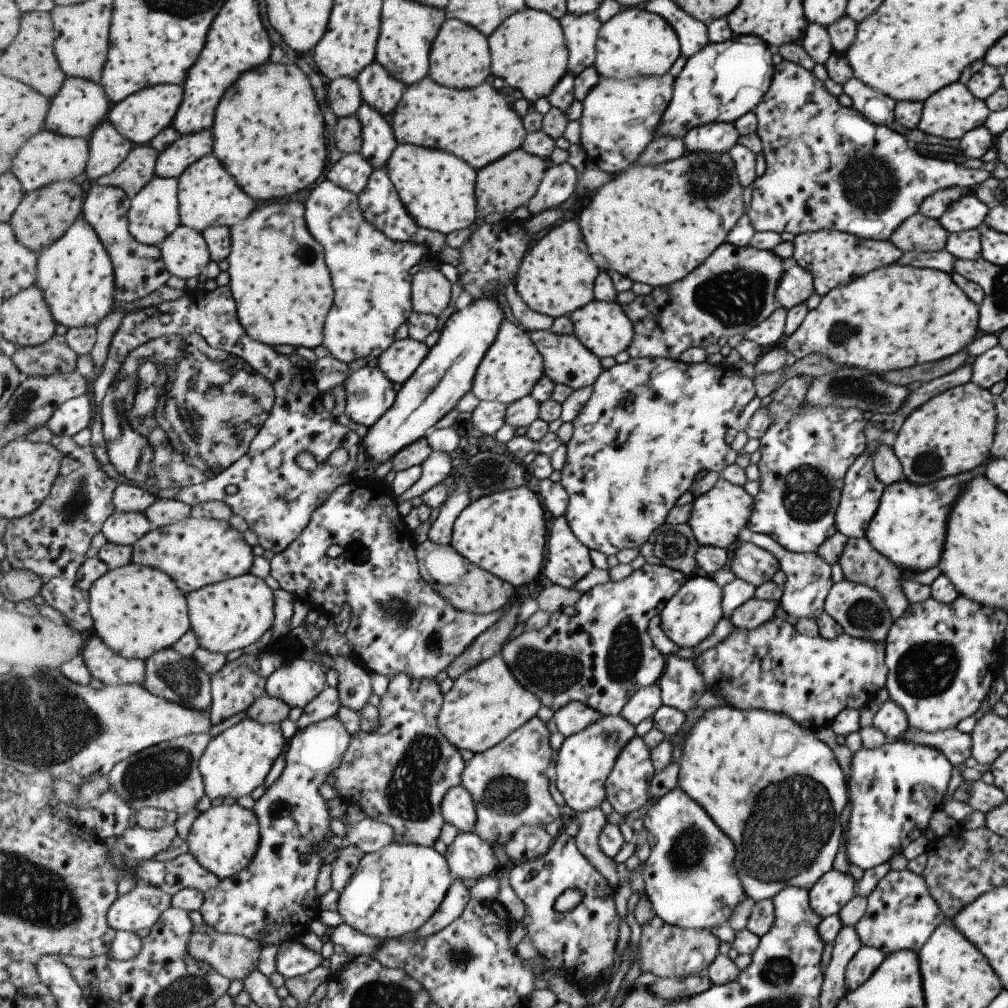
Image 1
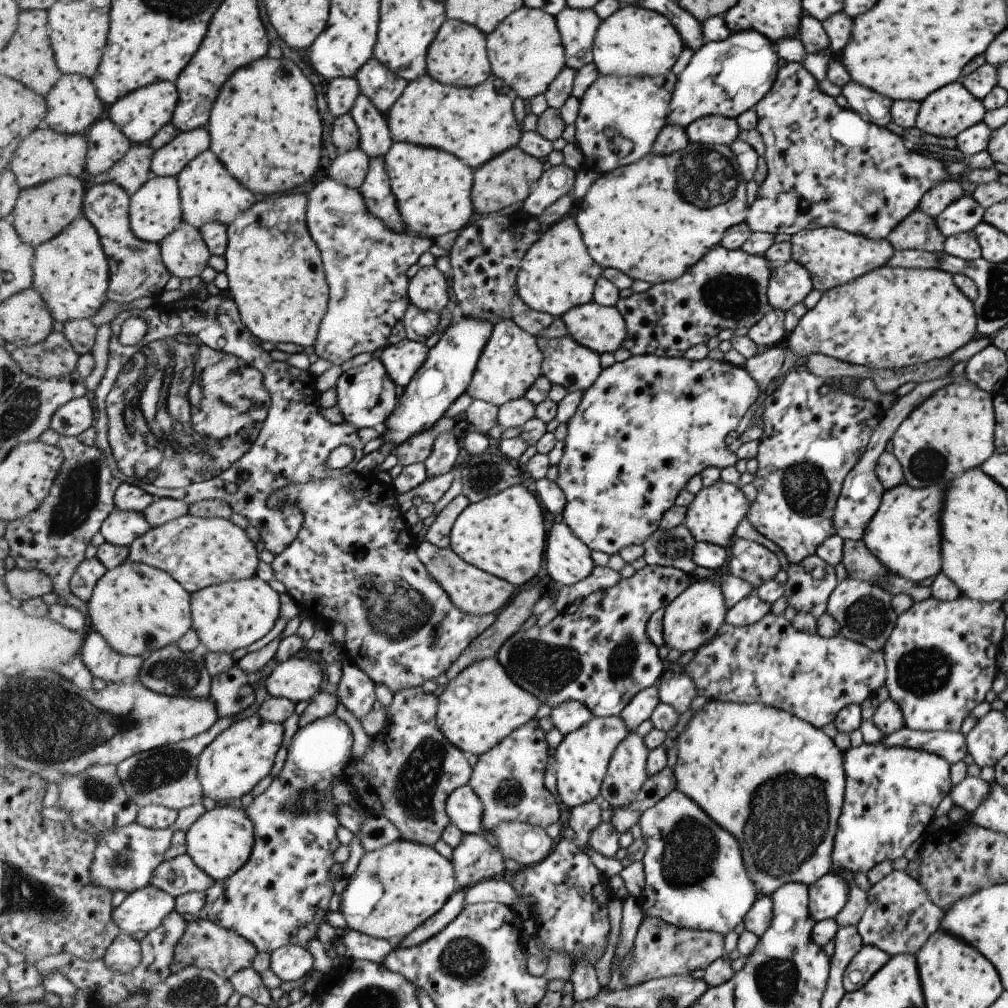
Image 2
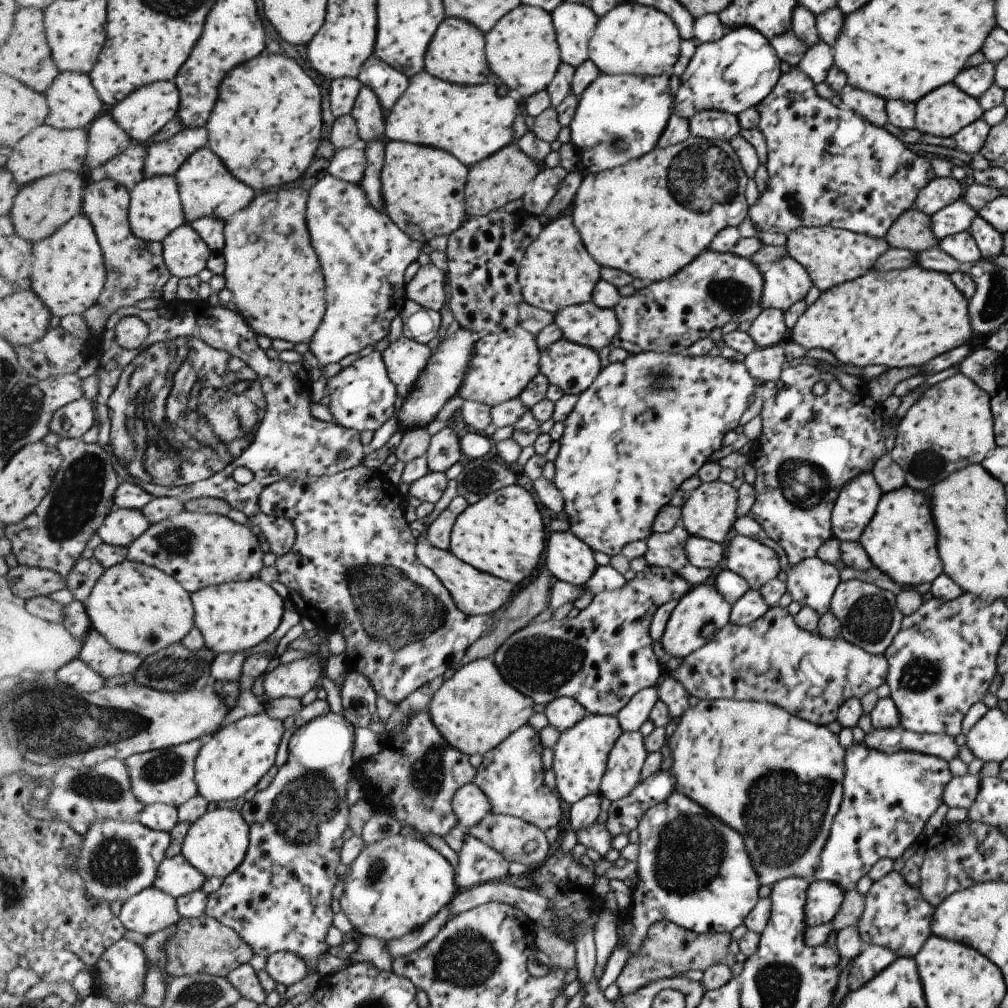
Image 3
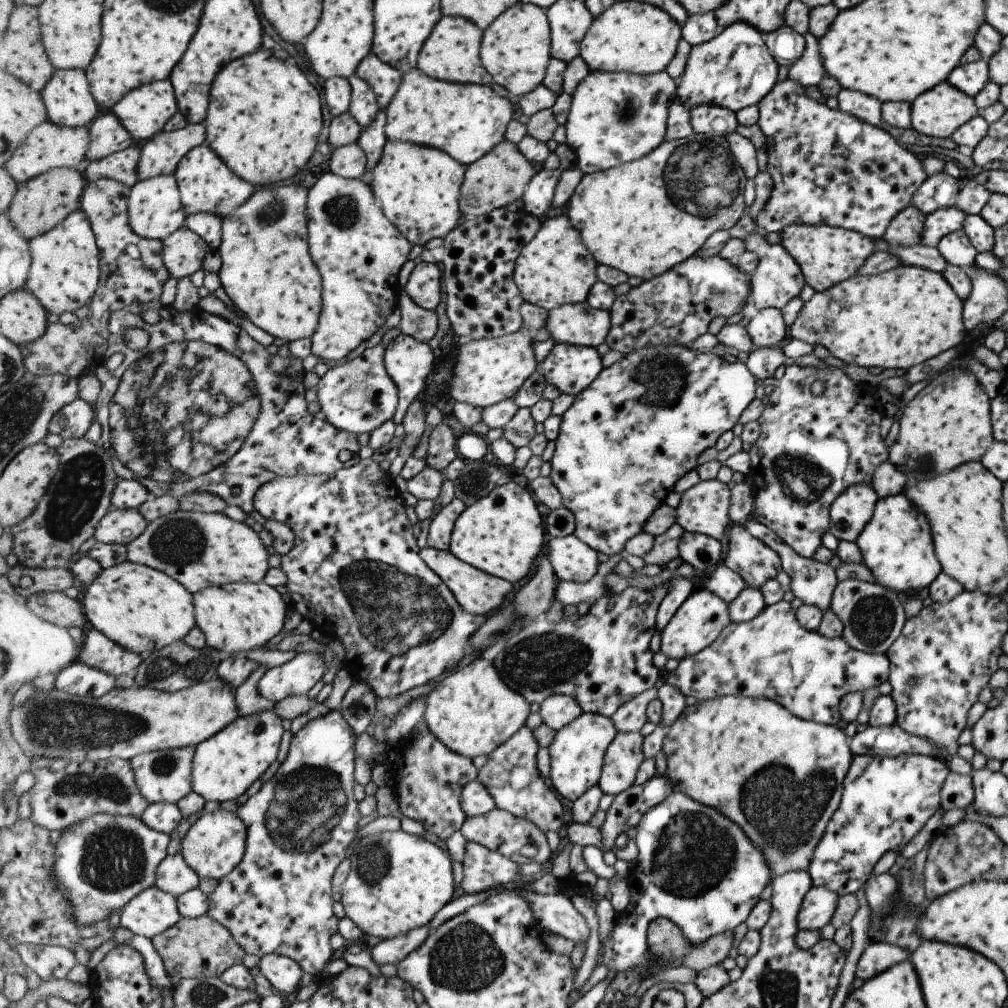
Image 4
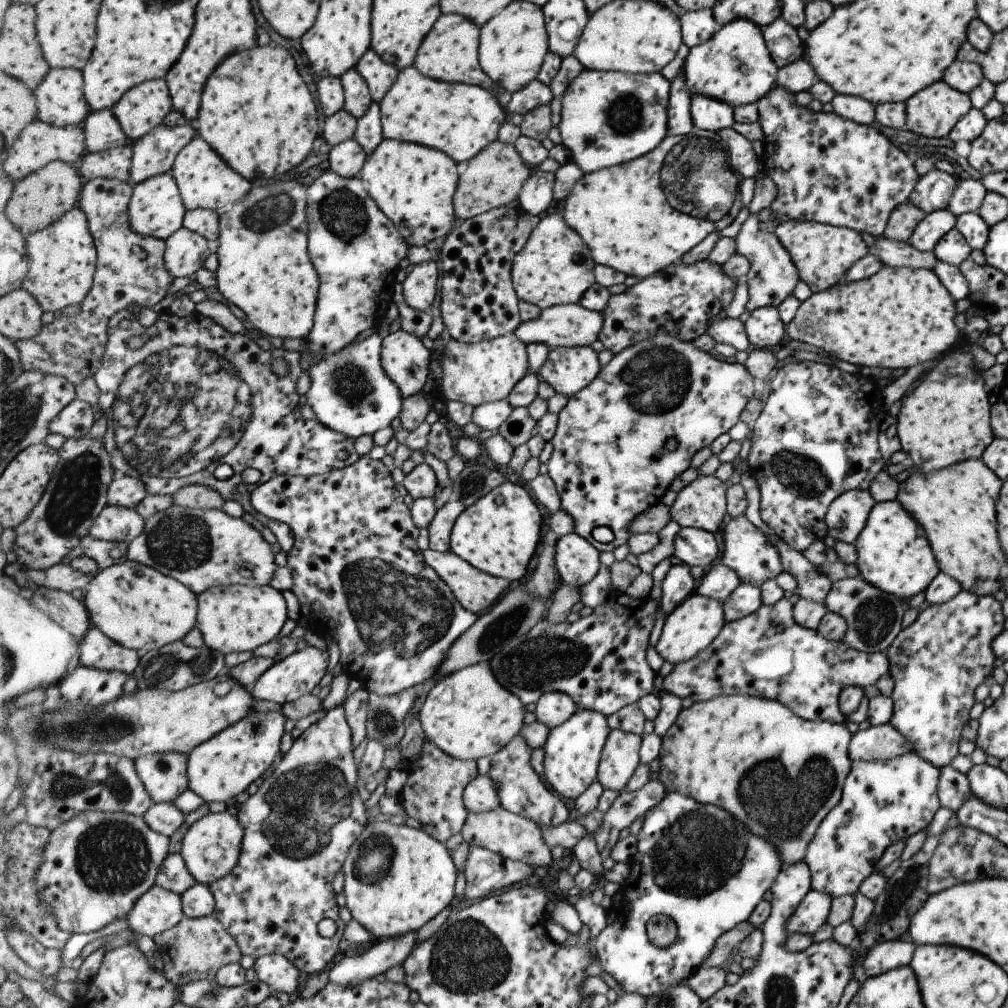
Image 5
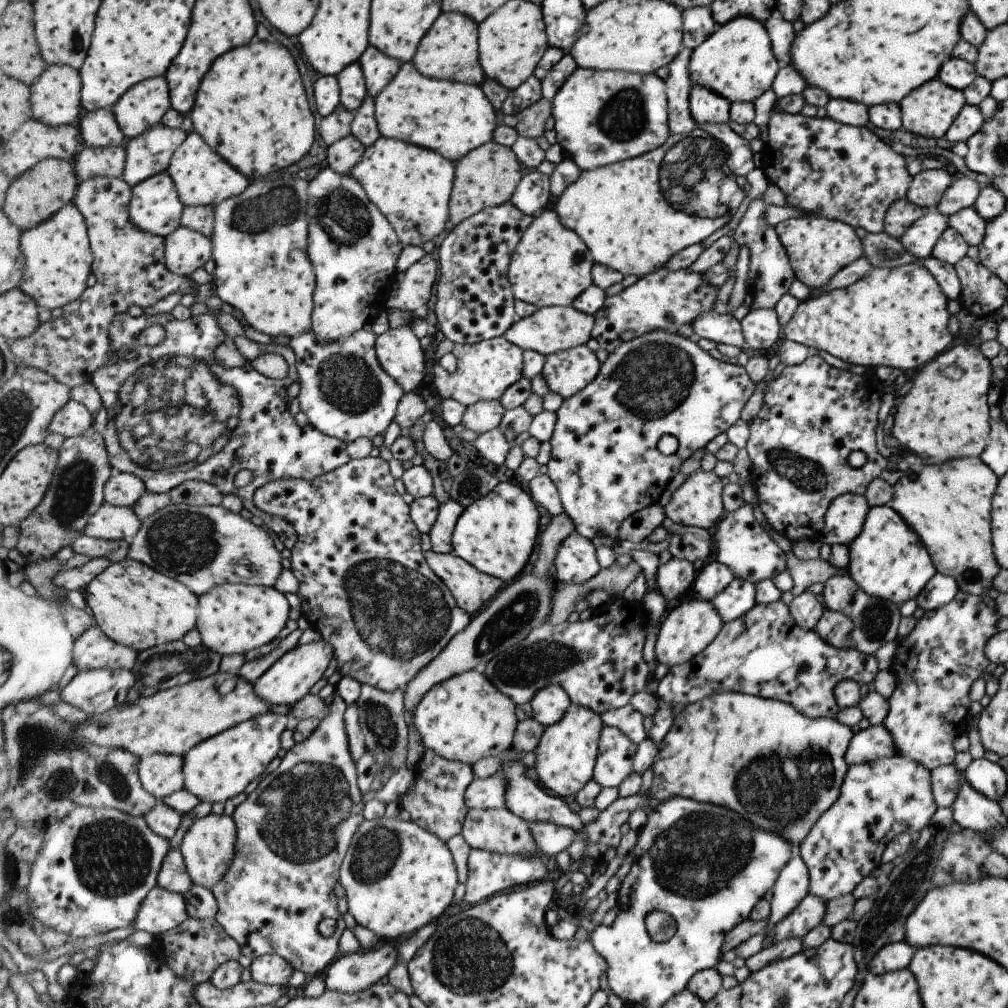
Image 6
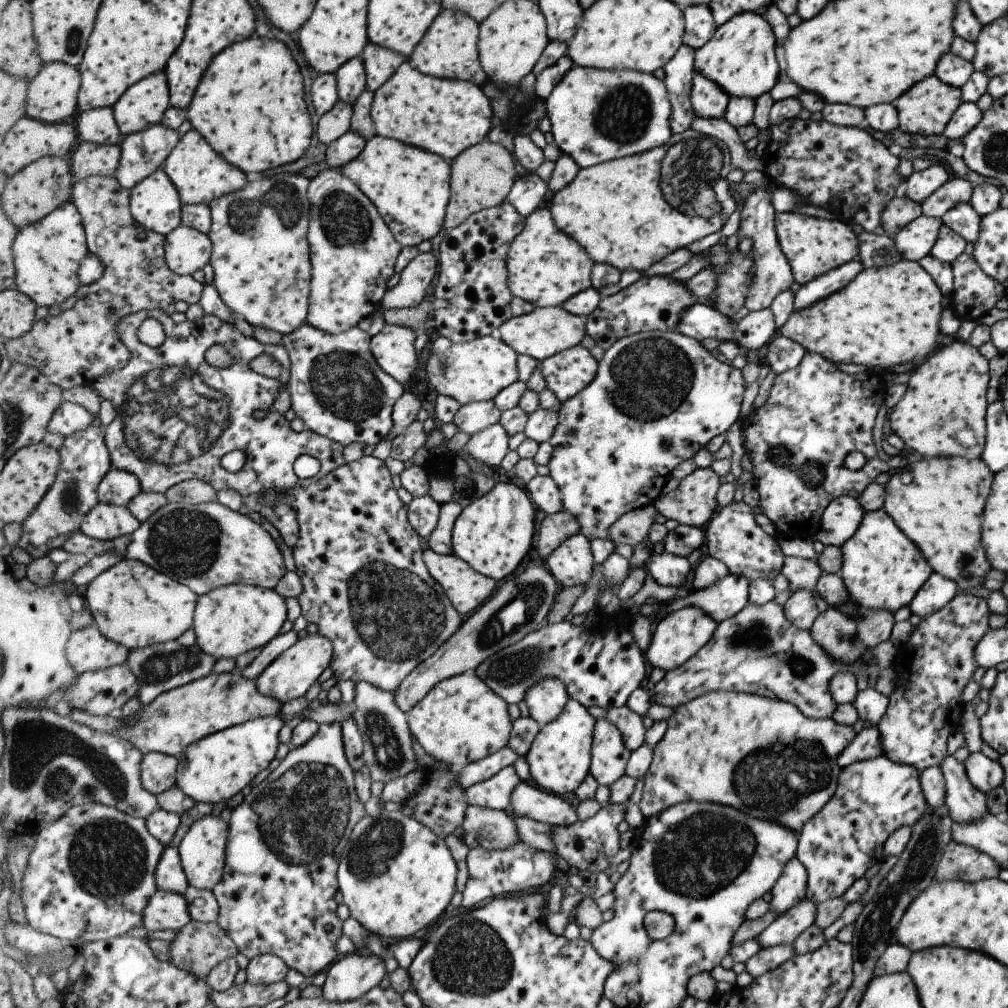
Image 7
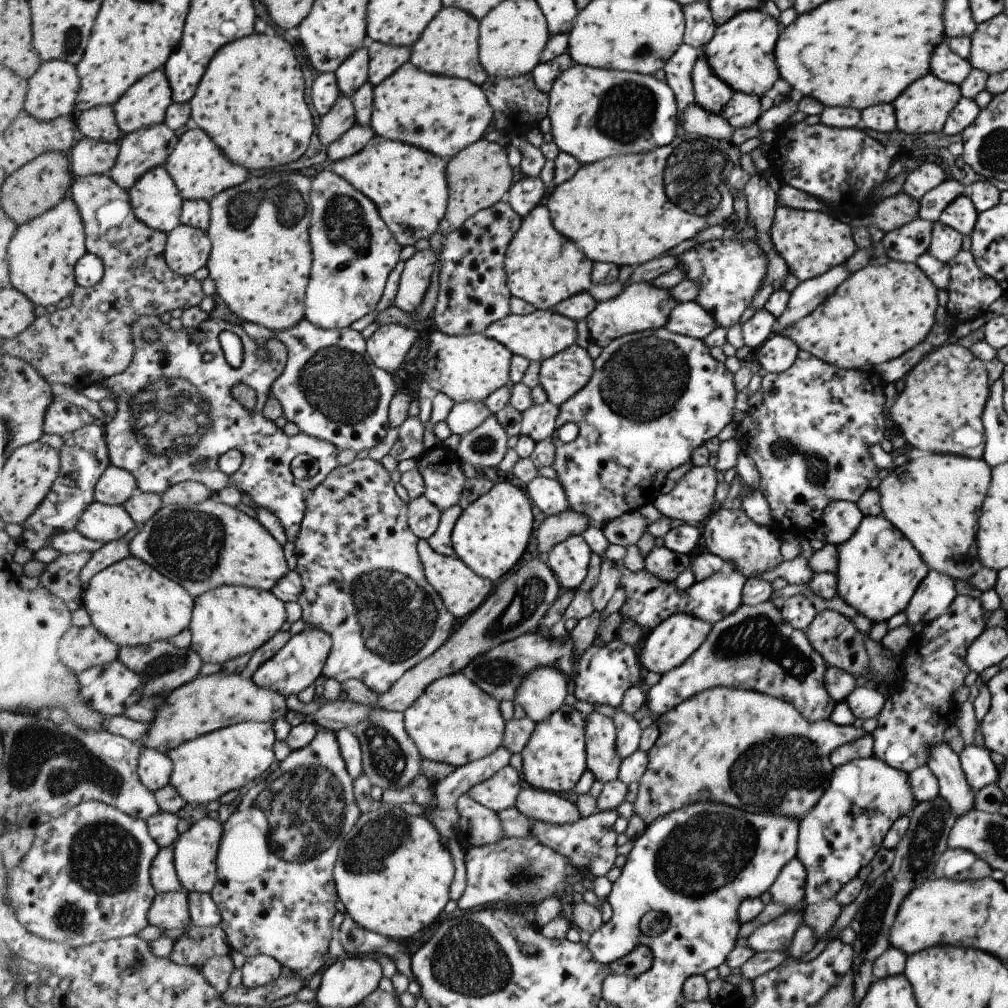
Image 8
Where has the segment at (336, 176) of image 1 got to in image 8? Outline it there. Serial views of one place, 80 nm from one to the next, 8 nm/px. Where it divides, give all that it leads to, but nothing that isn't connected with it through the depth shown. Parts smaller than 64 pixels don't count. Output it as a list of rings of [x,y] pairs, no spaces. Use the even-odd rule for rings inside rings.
[[[355,125],[348,130],[337,142],[328,147],[328,158],[333,162],[353,157],[360,153],[377,136],[374,129],[368,125]]]

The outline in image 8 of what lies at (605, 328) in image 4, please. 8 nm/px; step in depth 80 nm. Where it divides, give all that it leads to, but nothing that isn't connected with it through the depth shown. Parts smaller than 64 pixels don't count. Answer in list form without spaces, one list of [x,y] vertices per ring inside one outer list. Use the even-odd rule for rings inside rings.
[[[537,309],[528,315],[511,314],[502,321],[495,322],[484,334],[508,346],[515,355],[526,356],[530,361],[542,362],[575,345],[577,321],[559,314],[555,309]]]

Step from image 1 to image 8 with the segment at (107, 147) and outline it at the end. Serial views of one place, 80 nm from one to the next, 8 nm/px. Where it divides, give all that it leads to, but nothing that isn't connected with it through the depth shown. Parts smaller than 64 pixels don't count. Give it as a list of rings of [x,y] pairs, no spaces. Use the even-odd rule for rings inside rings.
[[[96,106],[77,114],[81,135],[96,141],[119,143],[125,134],[118,125],[114,106]]]

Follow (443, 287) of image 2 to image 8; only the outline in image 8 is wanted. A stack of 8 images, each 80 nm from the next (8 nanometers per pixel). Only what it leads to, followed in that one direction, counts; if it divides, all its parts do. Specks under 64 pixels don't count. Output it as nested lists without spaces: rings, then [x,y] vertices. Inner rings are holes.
[[[431,249],[417,251],[406,263],[393,304],[409,314],[422,305],[434,276],[437,256]]]

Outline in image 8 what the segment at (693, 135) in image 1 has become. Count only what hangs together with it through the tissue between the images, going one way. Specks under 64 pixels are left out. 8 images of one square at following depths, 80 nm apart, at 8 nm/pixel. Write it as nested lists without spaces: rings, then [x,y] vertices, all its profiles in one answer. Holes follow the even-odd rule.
[[[704,49],[701,50],[692,77],[696,104],[707,112],[721,115],[727,103],[734,97],[734,90],[713,72],[704,56]]]

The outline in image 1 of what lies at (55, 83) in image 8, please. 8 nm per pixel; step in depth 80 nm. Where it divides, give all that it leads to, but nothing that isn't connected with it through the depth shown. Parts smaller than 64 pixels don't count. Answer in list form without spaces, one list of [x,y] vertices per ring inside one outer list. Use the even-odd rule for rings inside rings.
[[[67,77],[63,88],[50,101],[45,128],[60,135],[88,139],[103,122],[107,121],[113,107],[103,85],[83,77]]]

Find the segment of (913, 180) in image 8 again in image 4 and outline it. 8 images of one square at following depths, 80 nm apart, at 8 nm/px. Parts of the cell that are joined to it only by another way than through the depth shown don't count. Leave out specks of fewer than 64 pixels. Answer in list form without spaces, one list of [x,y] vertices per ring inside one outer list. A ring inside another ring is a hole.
[[[944,172],[928,176],[913,193],[911,205],[924,215],[954,206],[956,194],[960,191],[957,181]]]

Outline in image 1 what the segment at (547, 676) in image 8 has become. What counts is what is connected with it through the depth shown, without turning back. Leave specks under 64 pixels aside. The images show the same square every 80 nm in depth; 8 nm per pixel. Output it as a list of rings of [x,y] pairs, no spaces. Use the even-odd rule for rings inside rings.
[[[581,701],[570,702],[567,706],[559,709],[554,716],[559,732],[567,738],[589,728],[603,718],[605,716],[602,712]]]

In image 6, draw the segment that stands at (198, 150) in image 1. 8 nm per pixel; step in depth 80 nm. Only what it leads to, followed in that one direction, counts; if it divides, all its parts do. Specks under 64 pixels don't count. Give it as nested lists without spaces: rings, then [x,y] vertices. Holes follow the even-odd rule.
[[[162,123],[128,140],[125,143],[128,152],[126,169],[121,177],[134,187],[156,174],[167,172],[174,154],[188,136],[185,130]]]

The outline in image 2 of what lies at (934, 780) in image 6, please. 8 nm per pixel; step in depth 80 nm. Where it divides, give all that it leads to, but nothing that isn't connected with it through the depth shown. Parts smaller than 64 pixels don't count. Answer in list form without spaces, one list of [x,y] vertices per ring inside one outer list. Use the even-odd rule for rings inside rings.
[[[967,775],[957,785],[951,786],[947,795],[950,796],[953,806],[962,808],[970,814],[988,797],[989,791],[990,783],[979,777]]]

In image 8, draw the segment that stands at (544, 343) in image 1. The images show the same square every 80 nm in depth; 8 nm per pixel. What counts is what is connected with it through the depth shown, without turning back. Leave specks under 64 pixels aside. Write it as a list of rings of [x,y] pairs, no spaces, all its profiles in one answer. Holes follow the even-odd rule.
[[[573,345],[542,361],[540,381],[549,401],[561,408],[585,389],[595,374],[594,359],[588,349]]]

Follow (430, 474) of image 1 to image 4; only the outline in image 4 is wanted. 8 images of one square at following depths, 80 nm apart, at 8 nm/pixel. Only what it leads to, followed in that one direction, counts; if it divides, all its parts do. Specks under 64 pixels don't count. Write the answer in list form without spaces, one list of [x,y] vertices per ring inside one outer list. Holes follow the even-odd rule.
[[[449,424],[437,425],[428,440],[427,465],[438,471],[445,470],[455,458],[459,458],[458,438]]]

